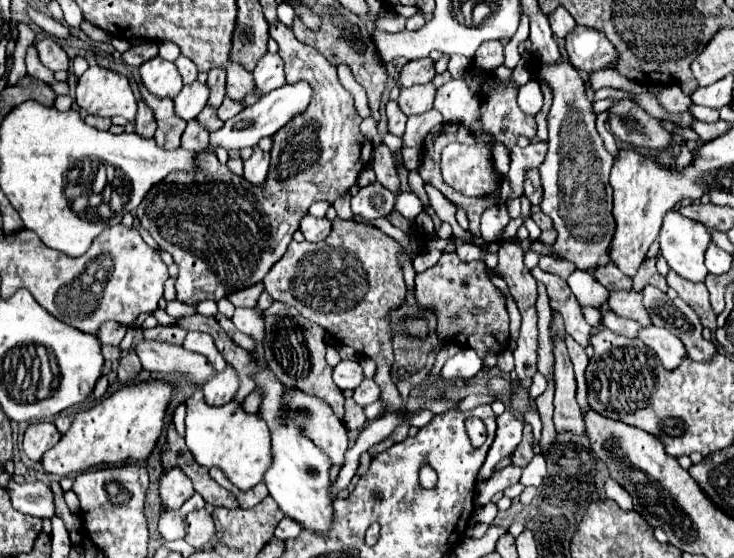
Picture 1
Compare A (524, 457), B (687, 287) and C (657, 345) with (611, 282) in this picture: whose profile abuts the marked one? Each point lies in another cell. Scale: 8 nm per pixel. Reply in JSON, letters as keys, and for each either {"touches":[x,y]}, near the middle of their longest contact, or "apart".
{"A":"apart","B":"apart","C":"apart"}

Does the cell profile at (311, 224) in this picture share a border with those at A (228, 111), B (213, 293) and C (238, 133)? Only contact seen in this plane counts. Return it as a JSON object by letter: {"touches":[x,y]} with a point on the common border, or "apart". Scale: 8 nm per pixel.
{"A":"apart","B":{"touches":[300,219]},"C":"apart"}

